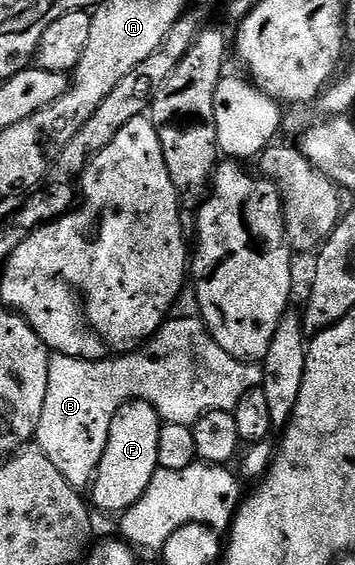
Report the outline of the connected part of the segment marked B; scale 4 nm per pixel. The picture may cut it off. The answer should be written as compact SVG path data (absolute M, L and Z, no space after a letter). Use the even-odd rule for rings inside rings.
M182 316L179 320L167 319L166 323L142 345L132 352L111 356L108 360L78 360L75 356L51 355L48 362L48 394L44 398L44 414L40 414L40 426L34 440L38 451L45 454L48 462L64 474L68 482L79 490L89 489L94 473L104 458L108 446L108 430L116 410L130 400L143 400L158 411L163 421L194 425L205 412L224 410L233 412L236 402L248 394L248 390L262 387L263 365L249 360L232 358L214 341L201 319Z

